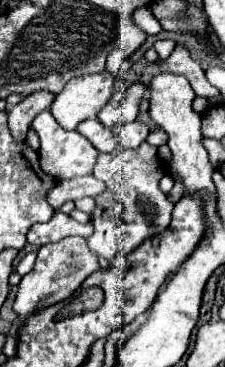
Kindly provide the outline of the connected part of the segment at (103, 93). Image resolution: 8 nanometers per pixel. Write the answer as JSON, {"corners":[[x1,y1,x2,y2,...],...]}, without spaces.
{"corners":[[111,72,91,74,87,78,73,78,63,92,55,96,51,112,65,130,75,130,79,122,97,118,99,110,109,102,115,88]]}

